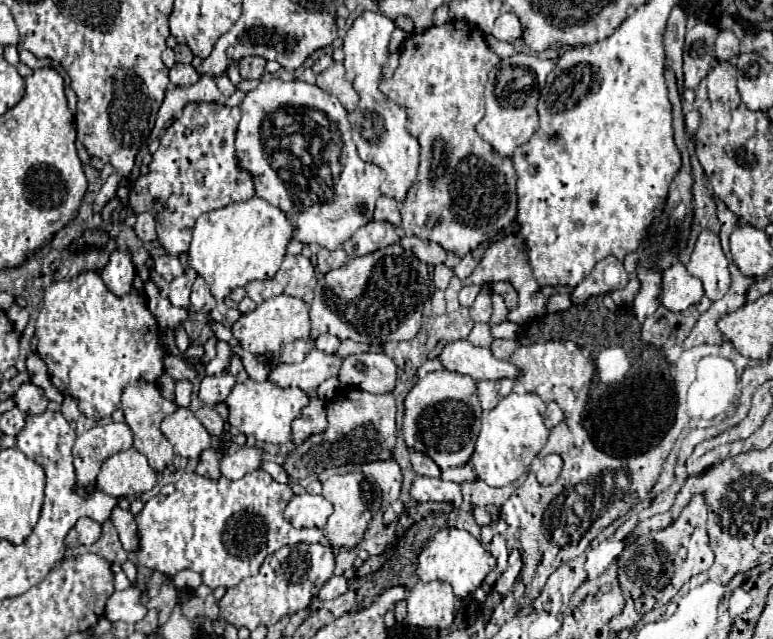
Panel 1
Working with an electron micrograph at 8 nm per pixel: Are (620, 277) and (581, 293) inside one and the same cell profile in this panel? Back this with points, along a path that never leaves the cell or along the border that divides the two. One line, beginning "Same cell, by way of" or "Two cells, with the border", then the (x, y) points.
Same cell, by way of (601, 288)

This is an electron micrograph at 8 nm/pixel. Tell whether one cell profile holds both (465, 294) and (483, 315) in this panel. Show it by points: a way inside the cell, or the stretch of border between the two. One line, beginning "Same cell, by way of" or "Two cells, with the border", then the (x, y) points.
Two cells, with the border (469, 308), (472, 306), (472, 303), (474, 303), (474, 301), (476, 300), (478, 293), (480, 293), (480, 291), (485, 288)

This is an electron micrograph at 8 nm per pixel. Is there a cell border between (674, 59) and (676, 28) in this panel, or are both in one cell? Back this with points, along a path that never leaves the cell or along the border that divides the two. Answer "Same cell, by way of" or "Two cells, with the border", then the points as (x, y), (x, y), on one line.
Same cell, by way of (668, 43)

